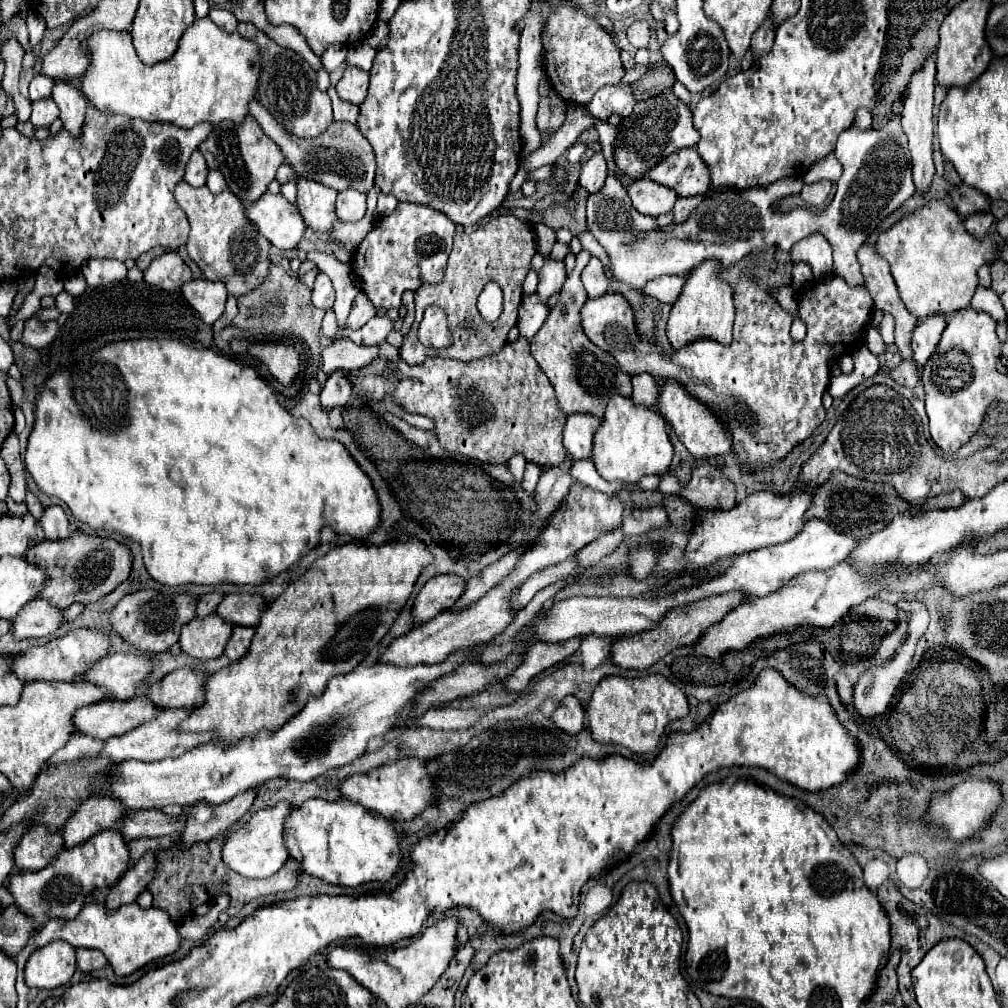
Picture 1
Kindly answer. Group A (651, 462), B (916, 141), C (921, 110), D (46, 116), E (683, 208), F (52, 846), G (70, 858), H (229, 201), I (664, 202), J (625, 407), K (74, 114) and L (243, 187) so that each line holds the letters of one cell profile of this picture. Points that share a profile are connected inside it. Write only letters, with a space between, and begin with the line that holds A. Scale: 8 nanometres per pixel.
A J
B C
D
E
F
G
H
I
K
L

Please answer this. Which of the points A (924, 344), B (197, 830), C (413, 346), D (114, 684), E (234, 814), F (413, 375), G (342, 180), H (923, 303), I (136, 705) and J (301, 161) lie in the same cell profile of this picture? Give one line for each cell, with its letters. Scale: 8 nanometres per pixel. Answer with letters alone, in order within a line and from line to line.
A
B E
C
D
F
G J
H
I

